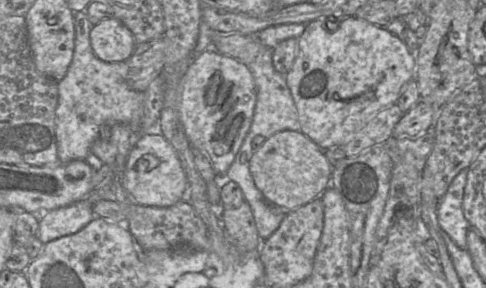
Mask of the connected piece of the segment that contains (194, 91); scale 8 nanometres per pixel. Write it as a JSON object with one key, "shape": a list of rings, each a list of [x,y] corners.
{"shape":[[[213,49],[198,54],[181,80],[179,115],[183,131],[192,147],[208,155],[219,176],[226,174],[250,129],[256,100],[249,68]]]}

